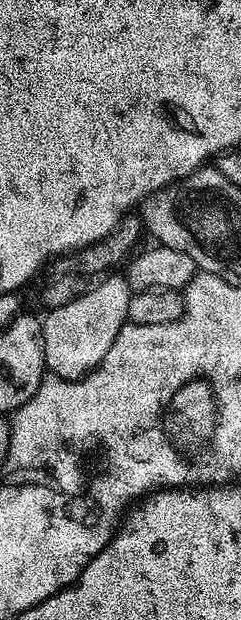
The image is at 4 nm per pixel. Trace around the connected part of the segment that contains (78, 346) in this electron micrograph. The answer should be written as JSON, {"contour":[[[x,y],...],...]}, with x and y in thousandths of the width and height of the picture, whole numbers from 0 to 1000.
{"contour":[[[477,444],[432,447],[419,458],[382,460],[290,490],[261,490],[183,508],[183,577],[191,595],[216,605],[286,615],[349,608],[423,584],[477,542],[523,524],[552,468],[523,447]]]}

